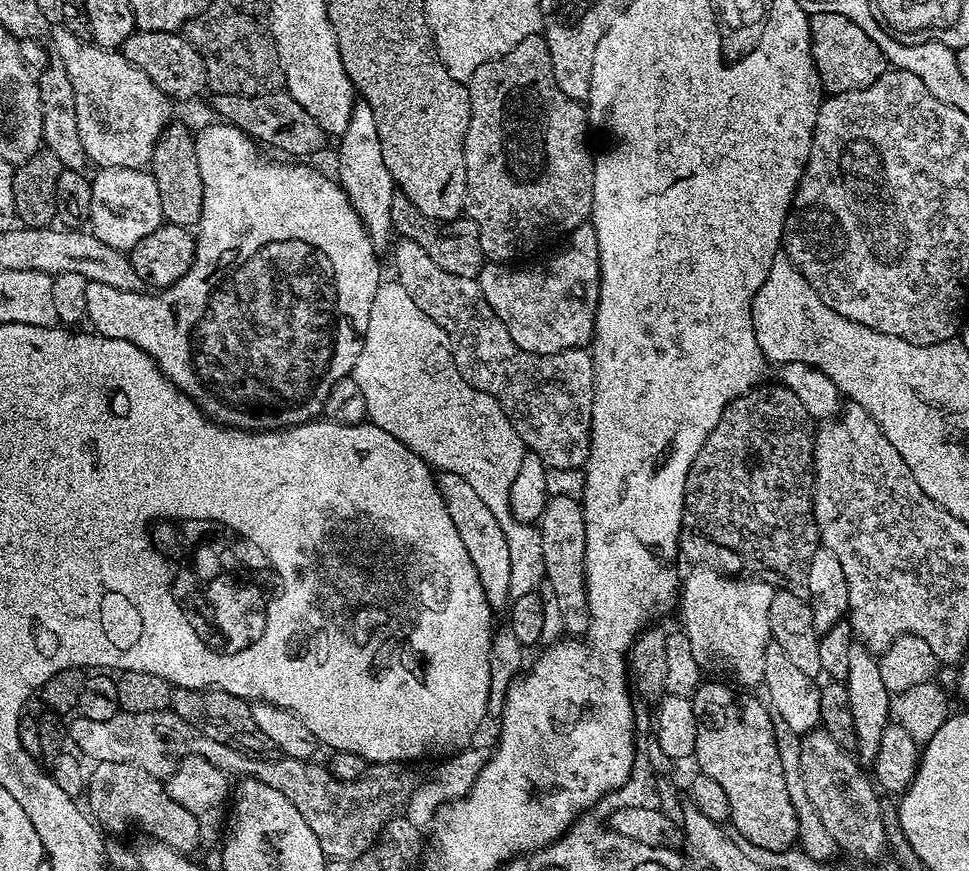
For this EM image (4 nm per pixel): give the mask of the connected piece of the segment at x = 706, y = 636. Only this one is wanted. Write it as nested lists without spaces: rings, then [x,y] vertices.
[[[696,566],[689,576],[685,575],[678,592],[678,612],[682,623],[683,638],[688,640],[690,650],[705,673],[721,672],[729,681],[752,690],[763,685],[762,666],[766,659],[766,646],[772,640],[770,630],[770,598],[774,588],[763,578],[737,578],[719,572],[711,566]]]

